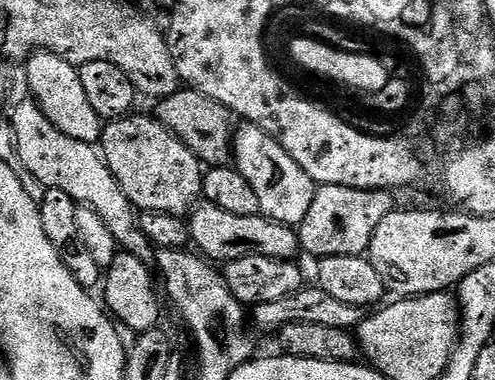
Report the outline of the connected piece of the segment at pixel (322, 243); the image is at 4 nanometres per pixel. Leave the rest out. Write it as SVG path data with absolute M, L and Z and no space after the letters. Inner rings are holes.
M320 185L314 193L314 202L310 205L309 212L304 220L298 224L300 237L300 249L306 256L313 255L313 260L319 261L326 257L354 257L364 255L368 250L370 241L374 237L374 229L382 217L386 217L392 211L397 210L398 203L395 203L391 191L363 191L362 189L350 189L346 185Z

